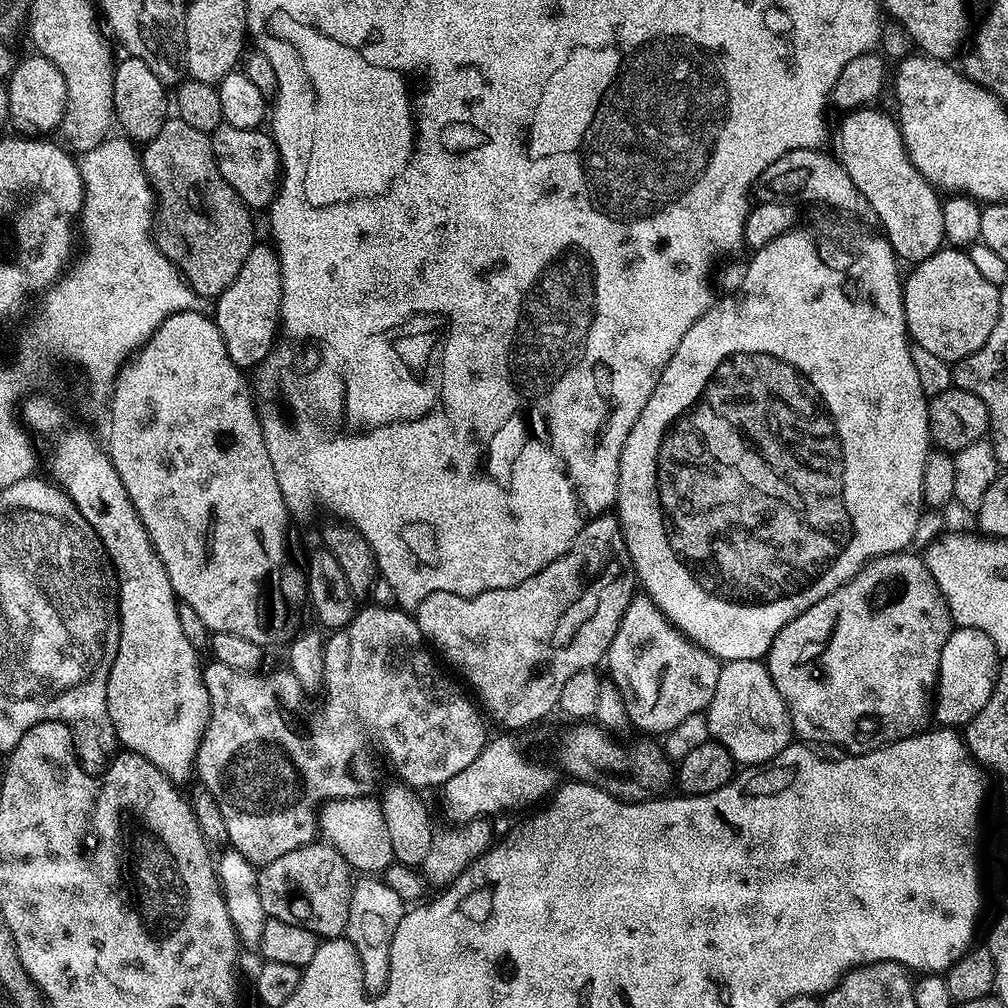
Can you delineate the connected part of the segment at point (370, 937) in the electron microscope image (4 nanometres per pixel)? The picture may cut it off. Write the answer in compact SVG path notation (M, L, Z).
M360 878L353 883L346 938L356 947L364 971L364 987L369 993L379 994L388 986L394 930L398 930L398 922L405 911L406 904L400 901L399 894L390 885L383 884L380 878Z

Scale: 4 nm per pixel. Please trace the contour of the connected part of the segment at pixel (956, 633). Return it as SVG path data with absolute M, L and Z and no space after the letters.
M955 627L940 651L939 674L932 704L935 723L951 728L962 728L970 724L993 693L999 661L1000 653L988 634L973 627Z

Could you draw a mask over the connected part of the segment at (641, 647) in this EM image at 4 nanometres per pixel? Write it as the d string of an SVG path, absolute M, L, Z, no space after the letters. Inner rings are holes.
M647 594L633 595L606 653L610 683L622 694L633 729L663 734L690 714L704 712L714 698L722 664L688 639Z

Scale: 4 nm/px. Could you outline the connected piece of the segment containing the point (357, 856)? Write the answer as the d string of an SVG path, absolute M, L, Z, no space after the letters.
M358 795L353 800L329 803L322 812L322 836L338 850L338 854L344 856L349 869L357 873L360 871L360 874L380 874L383 868L393 867L394 864L390 830L386 824L381 801L365 798Z

